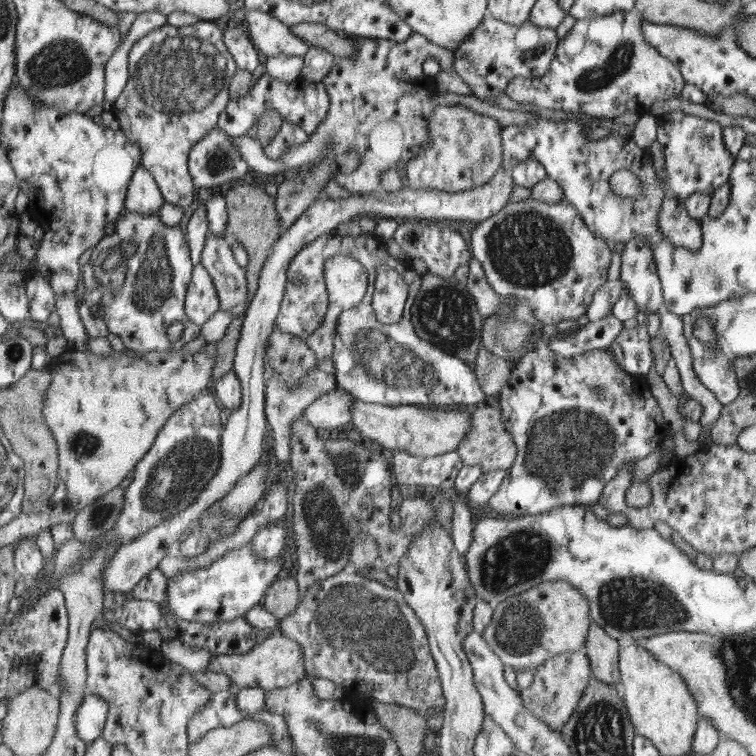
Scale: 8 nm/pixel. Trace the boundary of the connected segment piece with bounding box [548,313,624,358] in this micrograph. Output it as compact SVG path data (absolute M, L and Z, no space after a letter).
M610 313L602 320L589 321L566 337L548 341L548 345L558 356L577 357L589 353L590 350L609 348L621 336L623 326L623 321Z

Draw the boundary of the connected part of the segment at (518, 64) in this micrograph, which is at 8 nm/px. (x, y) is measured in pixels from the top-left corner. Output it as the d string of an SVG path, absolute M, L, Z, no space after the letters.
M490 14L472 36L458 46L452 69L463 79L474 97L492 105L494 98L506 96L510 82L517 77L536 79L549 73L558 44L560 36L555 29L538 27L530 20L514 26Z

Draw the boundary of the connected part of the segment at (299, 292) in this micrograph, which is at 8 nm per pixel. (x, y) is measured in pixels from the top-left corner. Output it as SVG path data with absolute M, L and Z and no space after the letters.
M326 233L318 236L314 242L306 244L290 261L287 270L287 282L284 298L282 299L276 326L280 326L282 332L288 335L297 335L305 339L308 335L317 332L325 320L326 312L329 312L329 290L325 282L325 262L330 256L338 252L338 246L342 240L338 240L335 233Z

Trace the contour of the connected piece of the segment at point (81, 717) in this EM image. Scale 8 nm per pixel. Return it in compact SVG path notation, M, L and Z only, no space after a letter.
M97 695L86 696L77 710L77 734L86 742L96 741L105 730L109 704Z

